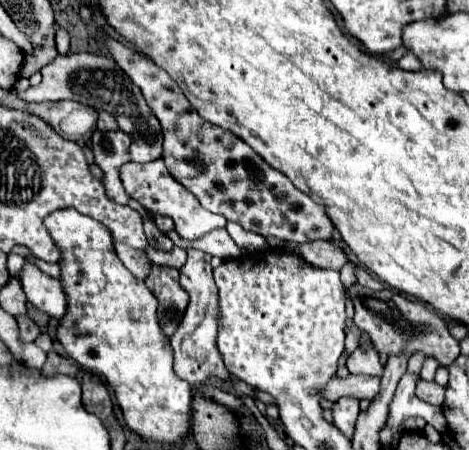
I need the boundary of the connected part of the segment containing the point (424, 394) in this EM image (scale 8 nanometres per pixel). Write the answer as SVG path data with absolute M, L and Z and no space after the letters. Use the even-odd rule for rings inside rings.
M420 378L420 382L416 382L416 396L428 404L440 406L444 400L444 392L446 392L446 388L436 382L426 382L422 378Z

